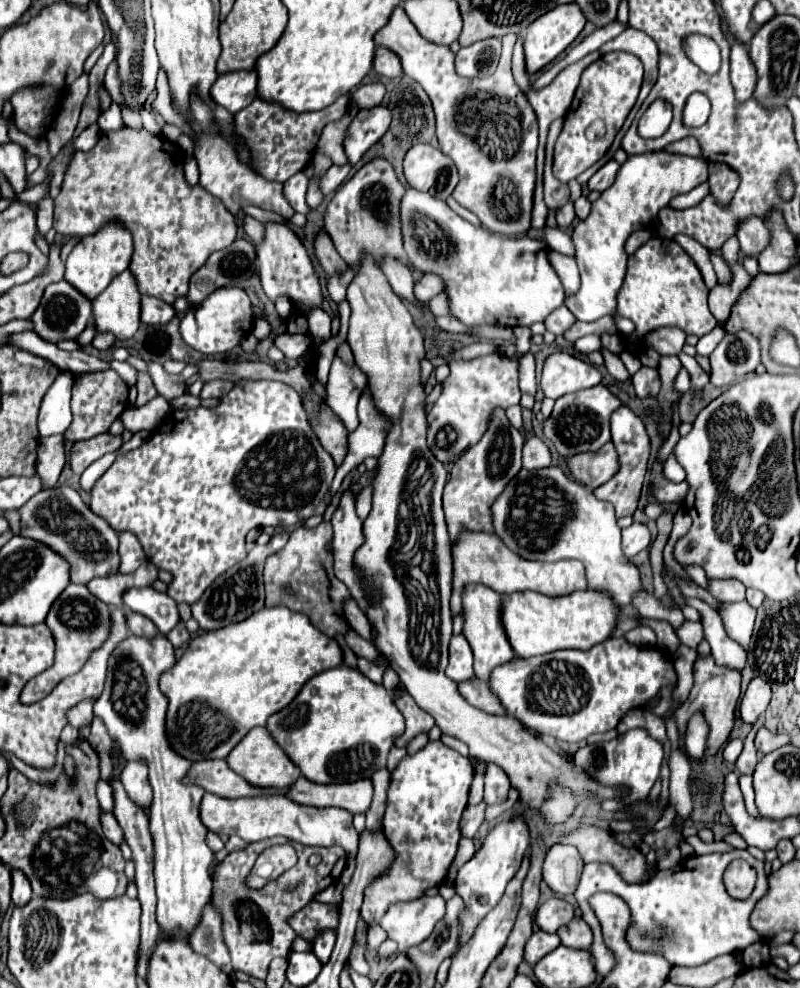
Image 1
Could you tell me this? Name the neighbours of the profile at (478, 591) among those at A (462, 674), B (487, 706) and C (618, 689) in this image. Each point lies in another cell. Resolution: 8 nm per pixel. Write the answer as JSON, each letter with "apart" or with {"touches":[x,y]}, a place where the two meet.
{"A":{"touches":[472,652]},"B":{"touches":[482,680]},"C":{"touches":[496,666]}}

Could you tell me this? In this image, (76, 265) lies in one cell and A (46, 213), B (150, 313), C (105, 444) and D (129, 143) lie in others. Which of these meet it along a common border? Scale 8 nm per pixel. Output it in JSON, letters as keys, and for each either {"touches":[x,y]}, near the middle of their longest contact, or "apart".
{"A":"apart","B":"apart","C":"apart","D":{"touches":[123,226]}}

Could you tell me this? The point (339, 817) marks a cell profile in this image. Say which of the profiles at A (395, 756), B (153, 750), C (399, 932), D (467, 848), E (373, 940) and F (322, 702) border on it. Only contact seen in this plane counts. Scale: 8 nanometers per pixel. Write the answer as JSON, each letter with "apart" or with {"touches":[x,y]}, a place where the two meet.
{"A":"apart","B":{"touches":[200,816]},"C":"apart","D":"apart","E":"apart","F":"apart"}

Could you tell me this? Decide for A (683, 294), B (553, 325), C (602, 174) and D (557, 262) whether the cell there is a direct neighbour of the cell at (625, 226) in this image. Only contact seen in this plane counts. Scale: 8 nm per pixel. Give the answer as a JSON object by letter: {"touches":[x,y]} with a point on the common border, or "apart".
{"A":{"touches":[621,285]},"B":{"touches":[570,311]},"C":{"touches":[614,180]},"D":{"touches":[579,278]}}

